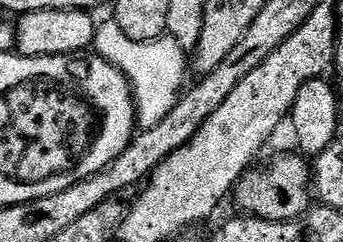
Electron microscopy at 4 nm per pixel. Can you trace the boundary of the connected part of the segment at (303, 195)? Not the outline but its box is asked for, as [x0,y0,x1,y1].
[232,153,312,222]

